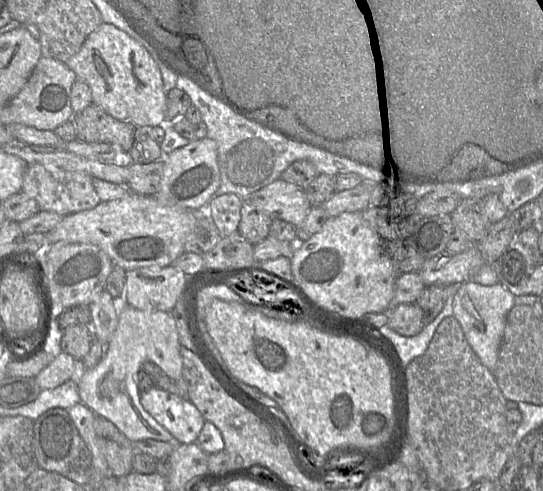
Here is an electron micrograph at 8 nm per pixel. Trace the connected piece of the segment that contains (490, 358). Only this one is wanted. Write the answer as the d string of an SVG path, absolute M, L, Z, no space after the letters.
M470 280L465 281L454 296L453 316L459 322L474 353L492 373L498 360L507 315L514 306L515 295L499 283L486 286Z

